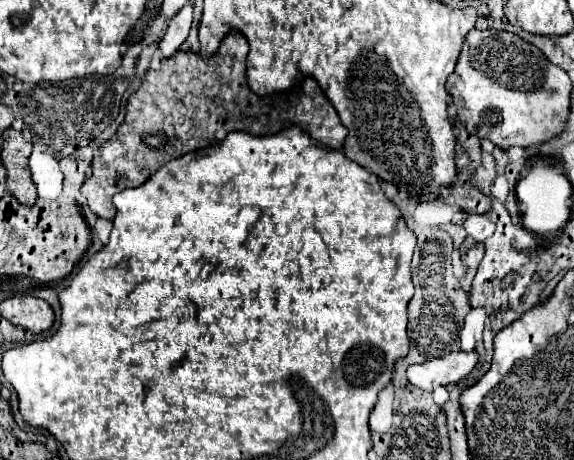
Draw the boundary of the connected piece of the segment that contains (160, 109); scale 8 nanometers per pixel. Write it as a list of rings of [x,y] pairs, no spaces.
[[[232,30],[232,34],[226,34],[226,38],[222,38],[218,52],[210,54],[210,58],[202,56],[200,52],[194,52],[194,50],[178,50],[174,56],[162,60],[160,70],[150,68],[144,74],[140,88],[136,92],[132,92],[128,98],[124,122],[118,126],[116,134],[110,140],[106,140],[102,146],[98,146],[94,150],[92,176],[86,178],[86,182],[82,184],[82,194],[86,196],[88,206],[94,214],[98,214],[100,218],[114,220],[114,214],[116,214],[116,208],[112,204],[114,194],[118,194],[126,188],[142,186],[162,164],[166,164],[174,158],[180,158],[188,152],[194,152],[198,148],[204,148],[212,142],[218,142],[228,132],[244,130],[244,132],[250,132],[256,136],[258,134],[264,136],[264,134],[280,132],[286,126],[300,126],[302,130],[312,134],[312,138],[320,140],[322,144],[342,150],[348,130],[340,122],[334,106],[324,96],[324,92],[320,90],[320,86],[314,82],[312,76],[306,76],[300,84],[296,84],[294,88],[290,88],[286,92],[256,96],[250,90],[248,80],[246,80],[246,56],[248,56],[246,38],[240,32]]]

